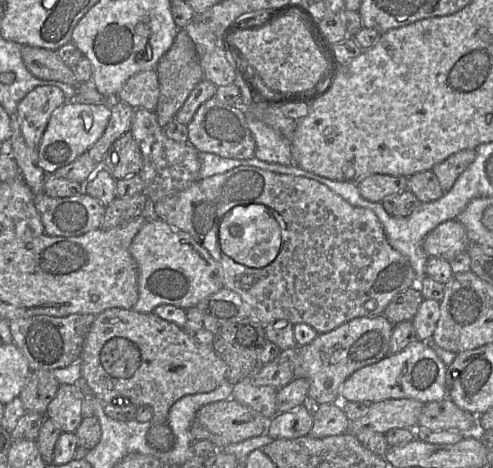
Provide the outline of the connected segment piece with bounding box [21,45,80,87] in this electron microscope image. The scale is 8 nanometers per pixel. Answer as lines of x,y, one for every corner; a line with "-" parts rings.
23,45
21,55
27,69
37,78
60,81
73,87
80,84
74,69
67,66
54,50

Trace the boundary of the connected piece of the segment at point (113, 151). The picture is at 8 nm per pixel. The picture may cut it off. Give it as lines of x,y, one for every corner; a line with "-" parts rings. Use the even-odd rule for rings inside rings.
131,131
112,143
103,158
102,166
116,180
140,173
143,166
142,152

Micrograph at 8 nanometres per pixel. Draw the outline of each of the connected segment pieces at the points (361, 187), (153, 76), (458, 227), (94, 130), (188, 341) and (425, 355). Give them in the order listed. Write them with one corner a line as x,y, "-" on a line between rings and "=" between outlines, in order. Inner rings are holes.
373,174
362,179
357,188
360,195
371,202
379,202
392,194
407,190
408,177
=
155,69
145,70
131,76
116,97
134,109
154,111
159,99
159,81
=
458,219
439,224
425,238
423,248
428,257
452,261
470,245
465,227
=
67,100
51,114
38,151
38,164
46,173
54,173
77,157
86,153
103,135
111,110
108,104
84,104
=
110,308
95,317
85,338
80,357
81,374
90,393
103,404
128,401
135,406
149,406
153,411
148,444
161,452
171,450
174,434
168,423
173,404
186,395
211,392
226,383
226,364
213,350
191,338
181,327
155,315
133,309
=
417,340
401,352
354,372
340,388
341,402
380,402
387,399
410,398
424,404
447,398
445,375
447,366
426,342

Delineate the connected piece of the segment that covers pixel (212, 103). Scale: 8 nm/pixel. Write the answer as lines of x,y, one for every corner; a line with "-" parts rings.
214,96
201,104
187,128
188,142
199,153
214,153
232,159
249,159
255,155
255,140
246,121
244,107
240,105
226,104

